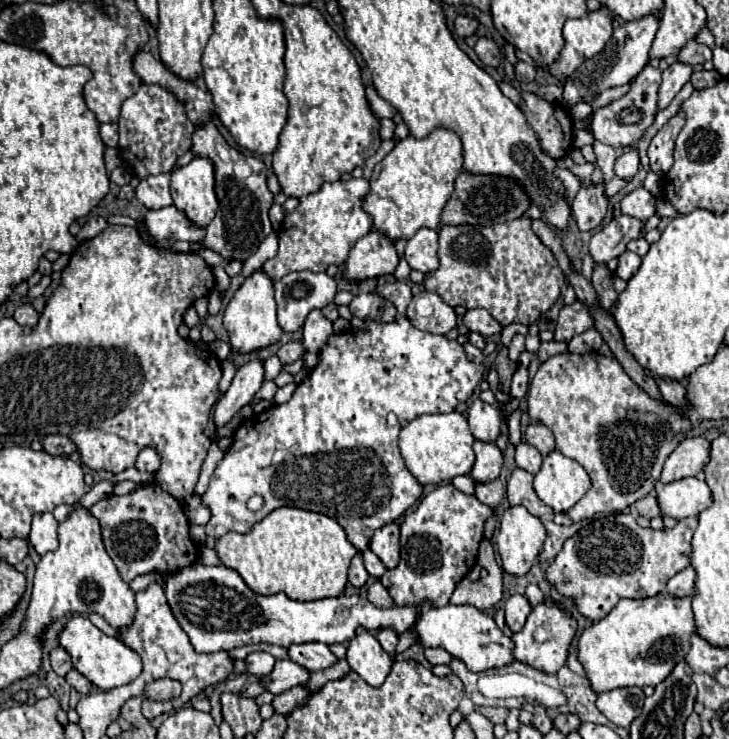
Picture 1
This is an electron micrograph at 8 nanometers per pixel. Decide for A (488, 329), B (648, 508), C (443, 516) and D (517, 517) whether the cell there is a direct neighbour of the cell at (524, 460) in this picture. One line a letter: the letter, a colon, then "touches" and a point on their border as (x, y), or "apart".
A: apart
B: apart
C: apart
D: apart

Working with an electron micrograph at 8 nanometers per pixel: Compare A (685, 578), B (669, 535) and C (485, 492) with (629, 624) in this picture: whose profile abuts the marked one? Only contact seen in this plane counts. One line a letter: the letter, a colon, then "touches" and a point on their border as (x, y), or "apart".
A: touches (676, 596)
B: touches (624, 598)
C: apart

